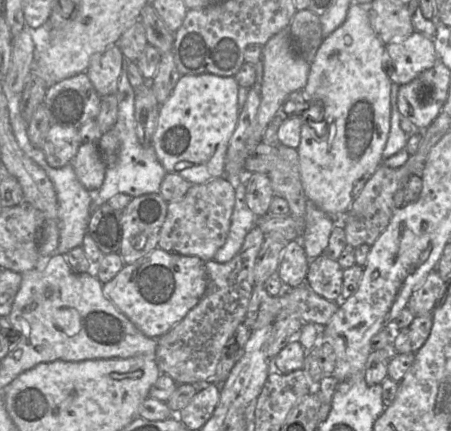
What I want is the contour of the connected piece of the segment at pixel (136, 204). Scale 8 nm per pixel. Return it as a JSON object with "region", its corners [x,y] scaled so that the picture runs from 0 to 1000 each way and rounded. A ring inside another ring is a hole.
{"region":[[[355,448],[295,457],[268,490],[271,559],[264,589],[275,613],[290,613],[350,575],[353,538],[370,499],[370,469]]]}

